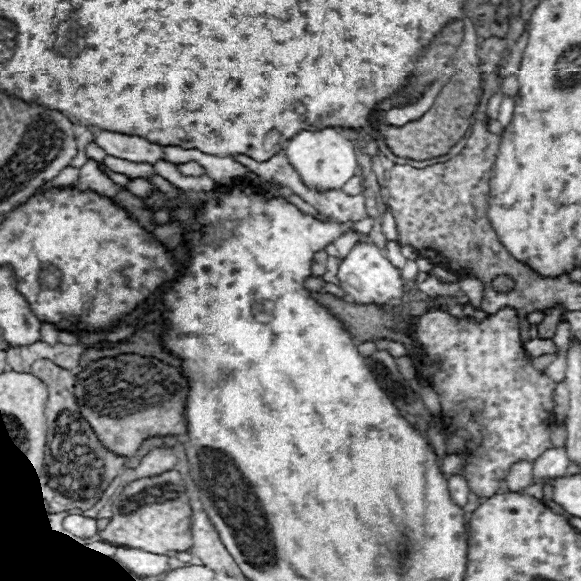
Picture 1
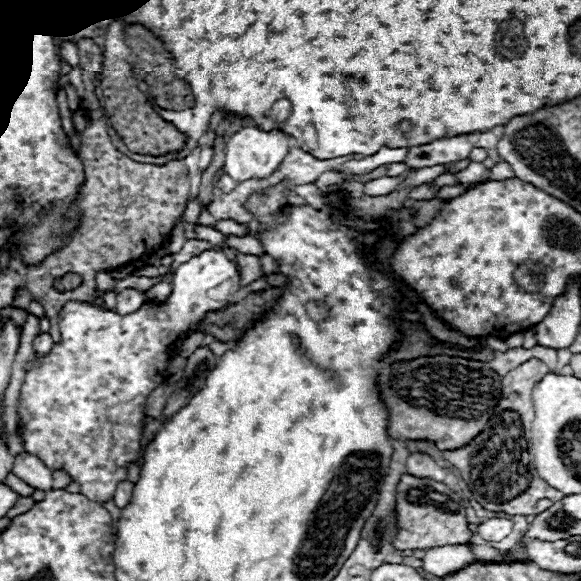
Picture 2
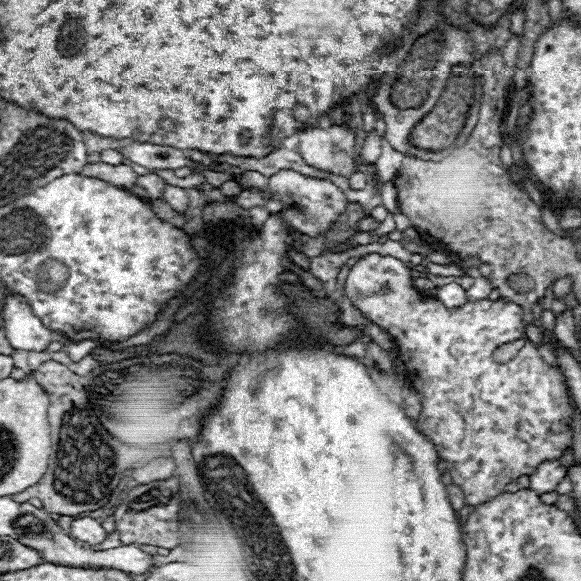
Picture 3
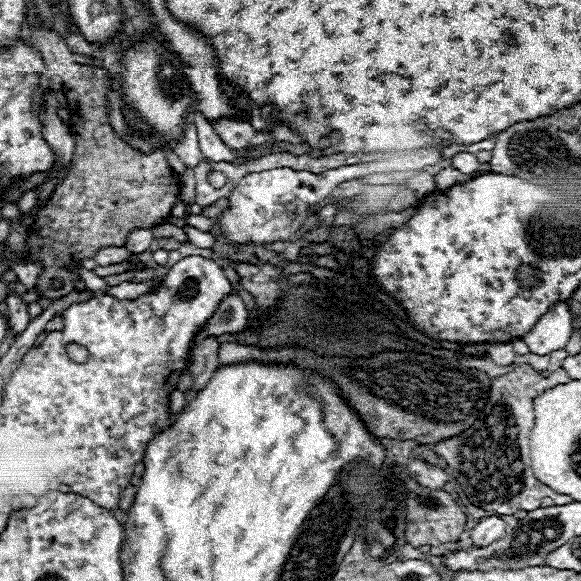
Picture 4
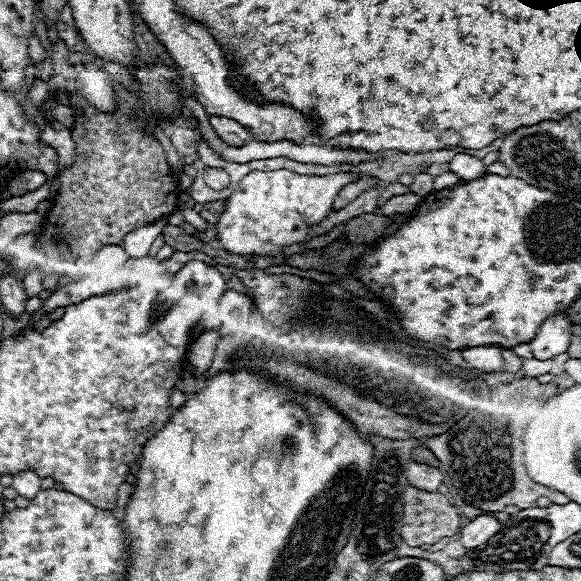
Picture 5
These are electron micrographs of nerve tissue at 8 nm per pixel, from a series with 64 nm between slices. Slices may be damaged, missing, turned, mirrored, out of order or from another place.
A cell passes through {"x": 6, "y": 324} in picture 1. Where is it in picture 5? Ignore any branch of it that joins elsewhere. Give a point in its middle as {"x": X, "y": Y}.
{"x": 553, "y": 338}

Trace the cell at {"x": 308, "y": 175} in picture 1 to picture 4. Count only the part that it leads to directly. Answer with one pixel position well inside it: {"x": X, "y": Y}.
{"x": 236, "y": 135}

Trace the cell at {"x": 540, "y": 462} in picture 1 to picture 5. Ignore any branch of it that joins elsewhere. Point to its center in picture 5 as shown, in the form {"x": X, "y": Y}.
{"x": 27, "y": 484}

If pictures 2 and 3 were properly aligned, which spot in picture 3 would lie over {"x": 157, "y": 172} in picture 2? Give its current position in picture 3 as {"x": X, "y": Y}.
{"x": 423, "y": 172}

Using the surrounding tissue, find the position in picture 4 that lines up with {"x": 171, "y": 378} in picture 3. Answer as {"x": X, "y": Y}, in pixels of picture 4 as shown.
{"x": 409, "y": 378}

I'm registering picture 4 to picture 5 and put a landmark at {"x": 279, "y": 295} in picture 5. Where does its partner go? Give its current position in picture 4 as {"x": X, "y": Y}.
{"x": 274, "y": 293}

